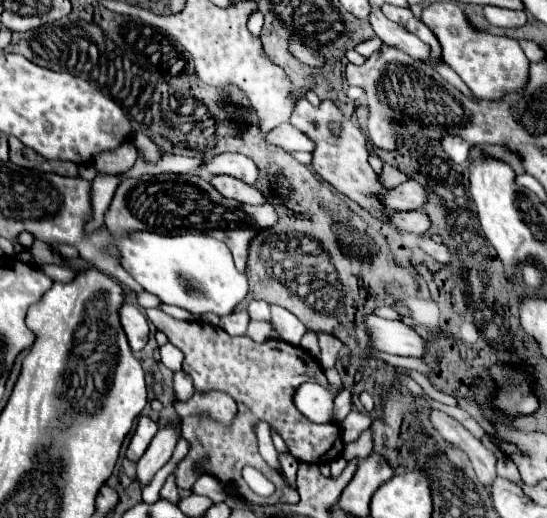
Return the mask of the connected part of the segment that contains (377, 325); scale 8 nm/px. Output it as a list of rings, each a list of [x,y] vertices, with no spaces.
[[[376,315],[366,319],[368,333],[372,343],[382,353],[392,355],[406,355],[406,357],[424,357],[426,355],[426,341],[406,323],[402,321],[388,321]]]

